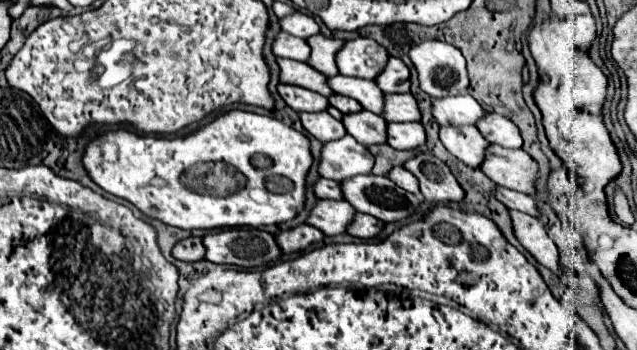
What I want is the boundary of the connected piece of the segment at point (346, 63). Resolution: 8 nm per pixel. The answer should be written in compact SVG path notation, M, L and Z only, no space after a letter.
M357 38L343 44L335 56L335 62L339 74L343 76L375 80L375 76L385 68L387 58L389 54L381 44L371 38Z

